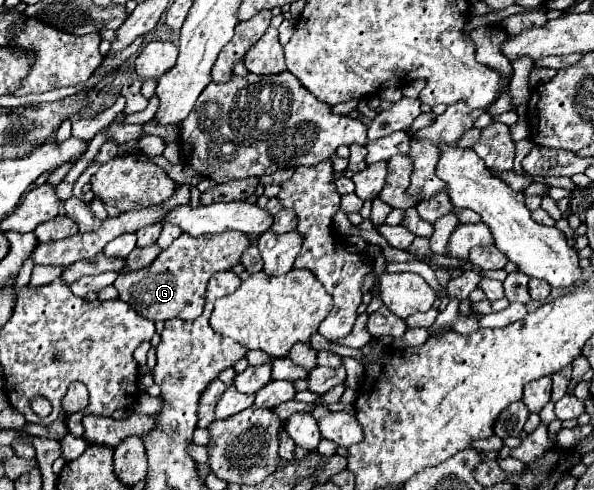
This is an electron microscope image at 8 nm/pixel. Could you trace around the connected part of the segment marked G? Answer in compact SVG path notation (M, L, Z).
M237 231L201 235L201 237L191 237L187 233L181 233L169 245L169 249L159 253L159 257L149 267L119 275L113 285L121 301L129 303L139 315L151 321L167 321L173 317L195 319L203 311L205 287L209 277L219 271L229 271L233 265L237 265L247 245L249 245L249 237Z

